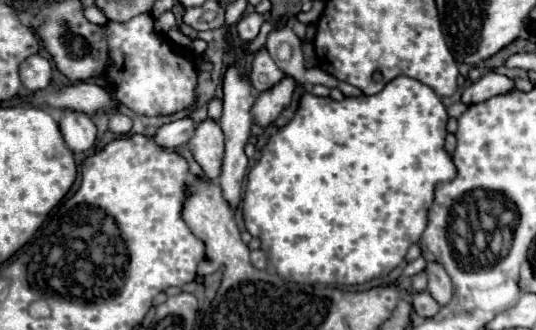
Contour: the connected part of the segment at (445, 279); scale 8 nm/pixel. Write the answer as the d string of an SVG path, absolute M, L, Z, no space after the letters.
M427 262L427 268L425 268L427 276L429 276L429 286L427 290L433 294L433 298L445 306L449 302L449 298L453 296L453 284L445 272L445 268L437 262Z

